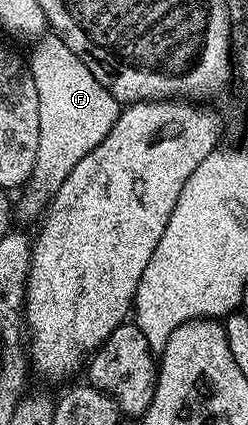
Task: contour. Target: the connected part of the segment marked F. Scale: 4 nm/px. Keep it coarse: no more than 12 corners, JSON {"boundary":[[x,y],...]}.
{"boundary":[[47,33],[28,66],[40,141],[22,219],[108,137],[118,100]]}

